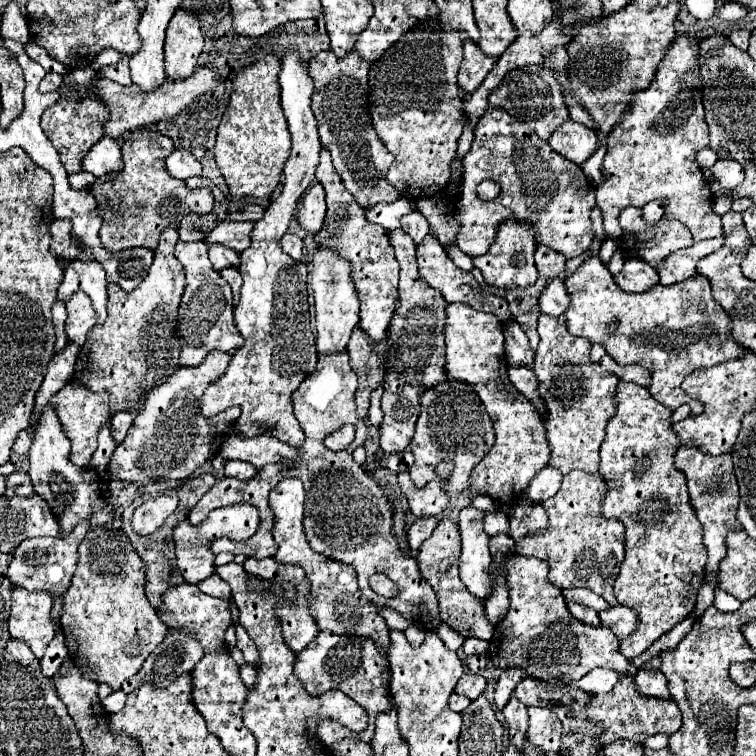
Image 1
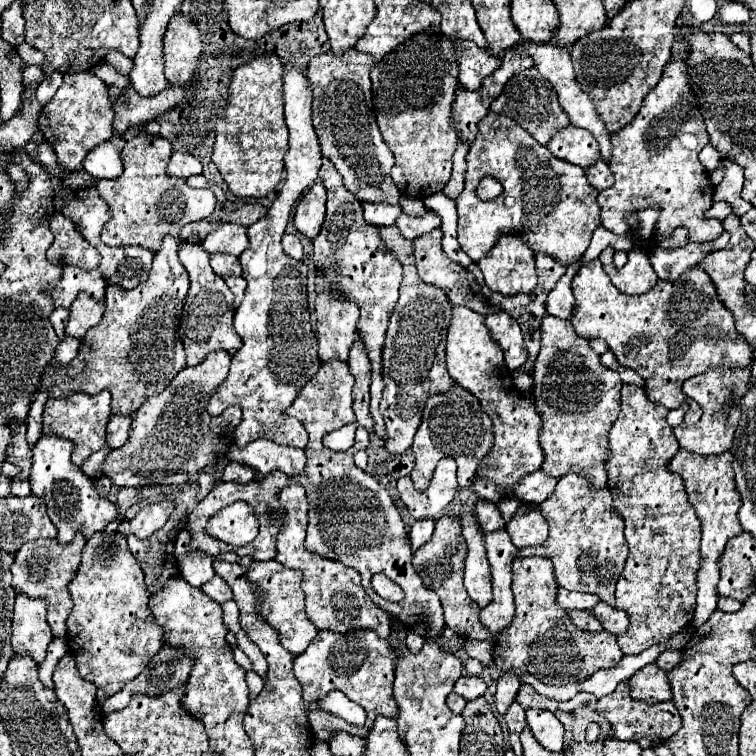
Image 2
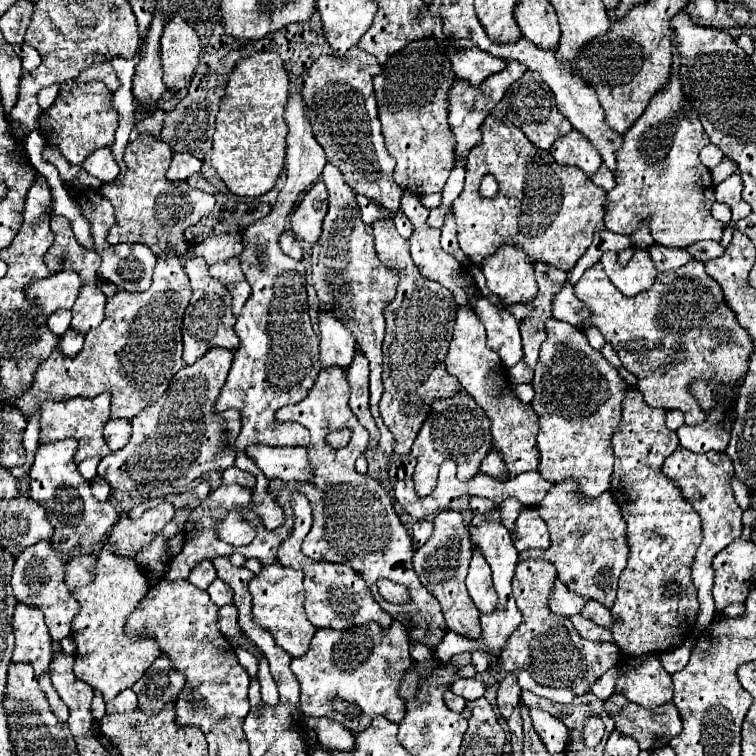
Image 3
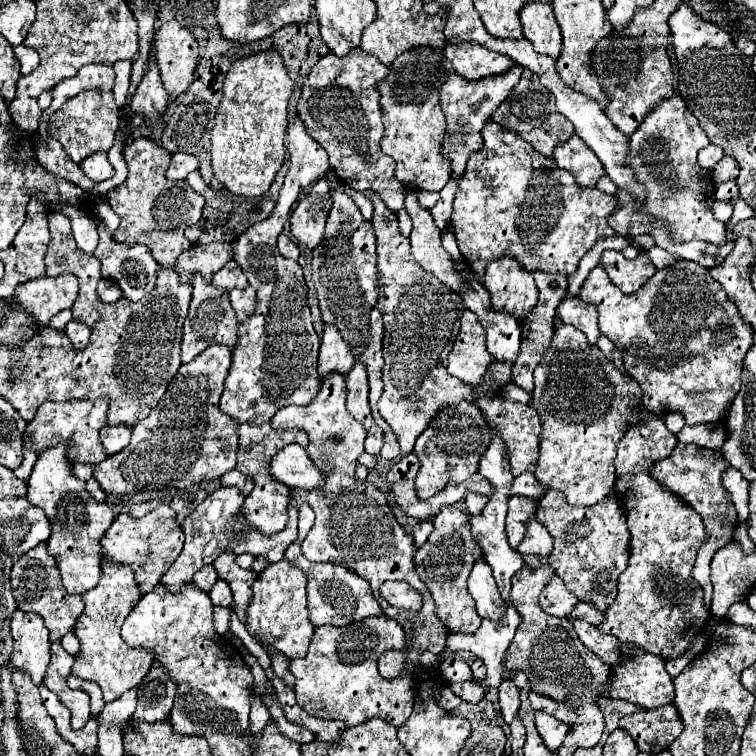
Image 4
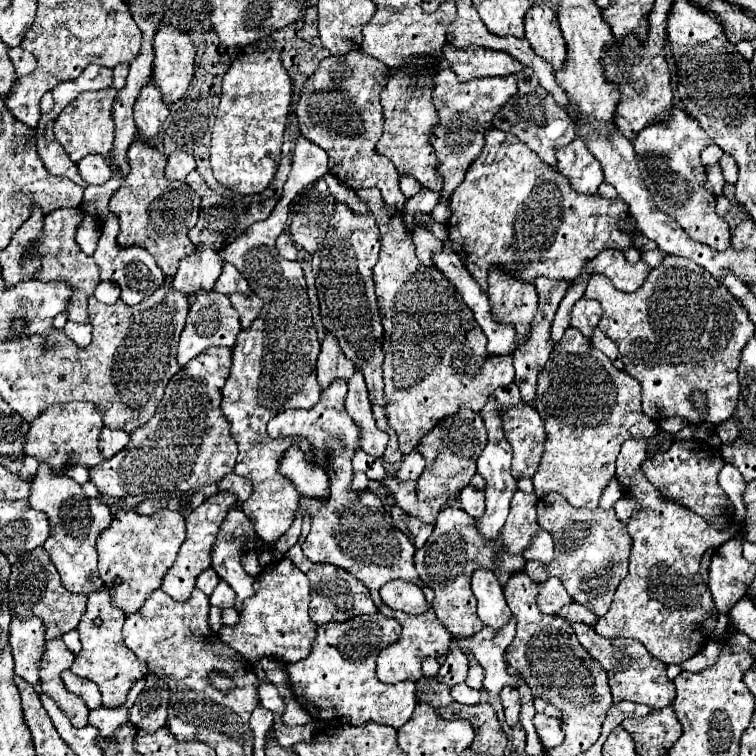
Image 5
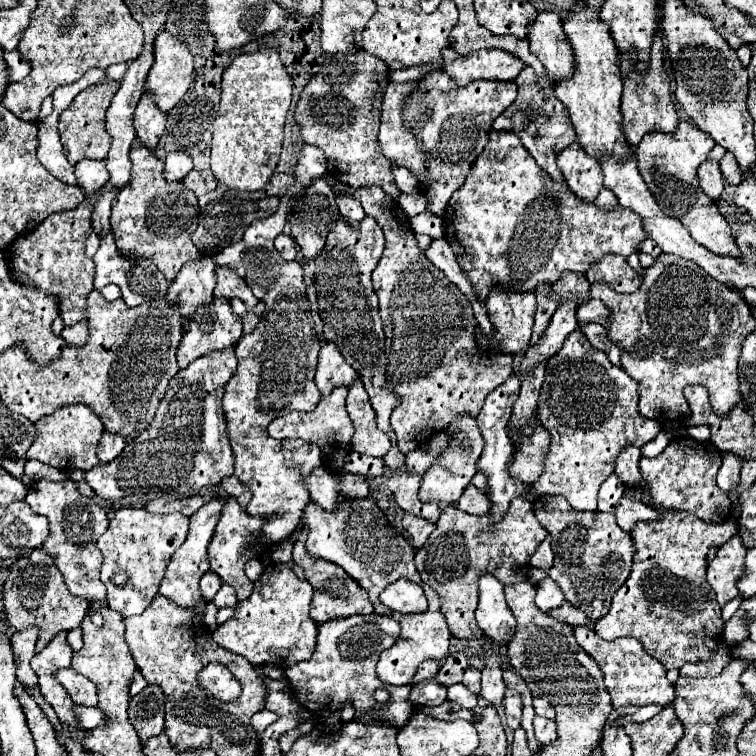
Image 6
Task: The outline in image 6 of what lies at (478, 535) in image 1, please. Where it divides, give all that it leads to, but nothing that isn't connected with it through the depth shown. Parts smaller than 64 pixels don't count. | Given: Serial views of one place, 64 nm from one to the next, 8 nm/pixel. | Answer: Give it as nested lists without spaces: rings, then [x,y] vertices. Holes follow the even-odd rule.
[[[480,576],[480,602],[476,610],[476,624],[488,640],[508,644],[516,632],[516,620],[504,600],[504,586],[492,576]]]

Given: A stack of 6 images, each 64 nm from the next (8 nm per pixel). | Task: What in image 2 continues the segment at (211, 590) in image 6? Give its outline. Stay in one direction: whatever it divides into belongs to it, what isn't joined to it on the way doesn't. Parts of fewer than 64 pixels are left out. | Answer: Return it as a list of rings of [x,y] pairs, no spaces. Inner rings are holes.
[[[182,530],[176,538],[176,558],[182,570],[182,578],[200,588],[202,584],[206,584],[210,578],[214,578],[214,568],[212,568],[212,558],[202,554],[202,552],[188,552],[188,544],[190,544],[190,534],[188,530]]]

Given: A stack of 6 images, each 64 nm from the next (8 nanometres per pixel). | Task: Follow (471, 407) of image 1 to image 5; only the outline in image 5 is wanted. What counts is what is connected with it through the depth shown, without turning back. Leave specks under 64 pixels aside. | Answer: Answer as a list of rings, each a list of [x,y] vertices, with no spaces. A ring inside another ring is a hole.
[[[462,408],[452,418],[440,422],[430,434],[426,434],[420,440],[416,448],[426,458],[426,468],[418,478],[418,488],[416,488],[418,498],[420,500],[428,500],[436,496],[456,498],[462,492],[462,488],[468,486],[470,478],[476,474],[476,460],[482,454],[484,446],[486,446],[486,428],[480,414]]]

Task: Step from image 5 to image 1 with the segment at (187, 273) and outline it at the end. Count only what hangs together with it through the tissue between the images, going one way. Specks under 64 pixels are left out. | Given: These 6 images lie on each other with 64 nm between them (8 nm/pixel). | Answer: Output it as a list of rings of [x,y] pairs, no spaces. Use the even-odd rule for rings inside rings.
[[[220,222],[204,240],[210,244],[222,244],[226,248],[232,248],[236,252],[242,252],[250,246],[250,232],[254,224],[250,222]]]

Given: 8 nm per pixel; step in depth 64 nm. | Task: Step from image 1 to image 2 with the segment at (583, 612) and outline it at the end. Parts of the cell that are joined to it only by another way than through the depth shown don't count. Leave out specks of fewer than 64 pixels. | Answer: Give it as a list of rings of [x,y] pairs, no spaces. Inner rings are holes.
[[[574,610],[568,614],[572,624],[576,624],[576,628],[580,628],[582,632],[602,632],[602,624],[596,620],[596,616],[592,616],[586,610]]]

